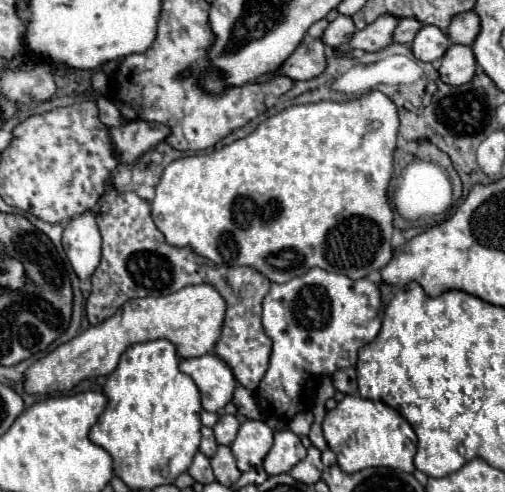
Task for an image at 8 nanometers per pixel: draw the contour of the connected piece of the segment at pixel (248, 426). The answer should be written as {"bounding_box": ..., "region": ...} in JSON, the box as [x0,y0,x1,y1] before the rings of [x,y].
{"bounding_box":[231,420,273,472],"region":[[[245,420],[239,426],[235,442],[231,444],[231,452],[237,460],[237,468],[241,472],[247,472],[255,466],[261,466],[271,446],[273,446],[273,430],[265,422]]]}

